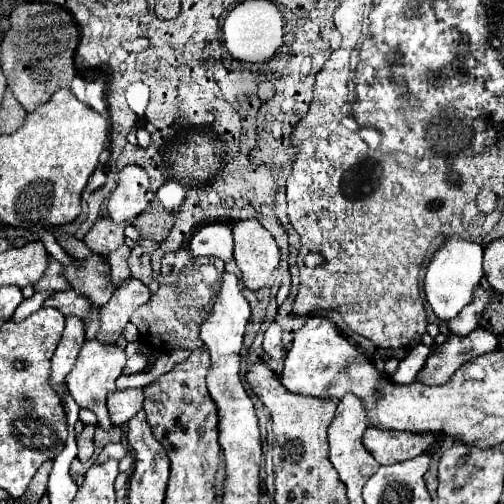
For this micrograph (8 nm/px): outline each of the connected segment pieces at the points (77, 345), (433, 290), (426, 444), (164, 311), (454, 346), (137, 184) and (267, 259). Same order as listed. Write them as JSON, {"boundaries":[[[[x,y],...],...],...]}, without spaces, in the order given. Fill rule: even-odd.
{"boundaries":[[[[68,316],[62,340],[58,342],[58,348],[52,356],[52,376],[50,376],[50,382],[60,396],[64,396],[62,382],[66,380],[66,374],[72,370],[72,364],[76,362],[76,356],[84,342],[86,342],[84,322],[78,320],[76,316]]],[[[448,238],[446,244],[434,254],[432,262],[426,268],[426,278],[424,278],[424,294],[434,314],[442,322],[448,322],[454,316],[458,316],[460,310],[472,302],[474,288],[480,284],[482,276],[484,276],[482,246],[474,242],[466,242],[466,240]]],[[[370,426],[362,438],[364,446],[368,448],[380,465],[392,465],[416,458],[418,454],[426,452],[436,440],[434,432],[414,434],[414,432],[398,432],[398,430],[382,430]]],[[[180,248],[162,258],[160,276],[158,292],[132,314],[132,324],[140,330],[142,342],[158,352],[172,352],[178,348],[194,350],[204,346],[198,328],[200,322],[210,316],[212,304],[216,302],[224,276],[224,262],[212,256],[192,256],[188,248]]],[[[484,328],[470,332],[470,336],[450,334],[444,344],[434,346],[416,380],[428,386],[446,384],[464,362],[470,362],[496,348],[498,348],[496,336]]],[[[126,166],[120,172],[116,190],[108,200],[108,214],[112,222],[132,222],[140,212],[146,210],[148,200],[148,174],[140,166]]],[[[242,220],[232,226],[232,238],[244,286],[258,290],[268,284],[280,262],[280,250],[270,232],[258,220]]]]}

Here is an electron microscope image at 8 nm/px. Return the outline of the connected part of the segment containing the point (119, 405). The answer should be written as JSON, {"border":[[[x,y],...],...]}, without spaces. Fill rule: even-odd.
{"border":[[[130,388],[130,390],[116,390],[108,396],[108,412],[116,426],[126,424],[138,410],[142,410],[144,390]]]}

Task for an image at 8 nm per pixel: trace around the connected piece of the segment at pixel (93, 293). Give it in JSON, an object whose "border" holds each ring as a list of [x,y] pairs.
{"border":[[[96,254],[92,258],[84,260],[82,268],[78,268],[78,266],[66,266],[66,280],[70,282],[70,286],[74,288],[74,292],[78,292],[80,296],[86,296],[92,302],[92,306],[96,306],[96,308],[102,308],[112,298],[112,294],[116,290],[112,286],[112,282],[110,282],[110,268],[108,268],[108,264],[100,256],[96,256]]]}

